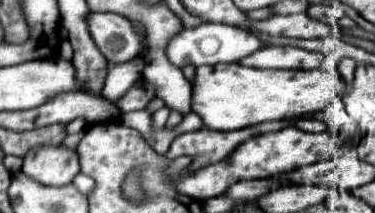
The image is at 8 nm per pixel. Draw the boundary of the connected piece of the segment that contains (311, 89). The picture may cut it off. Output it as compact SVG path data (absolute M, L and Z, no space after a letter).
M240 64L198 66L192 80L192 110L202 118L210 130L238 130L266 120L296 120L302 114L324 110L342 92L342 78L338 72L324 74L322 70L256 70Z

